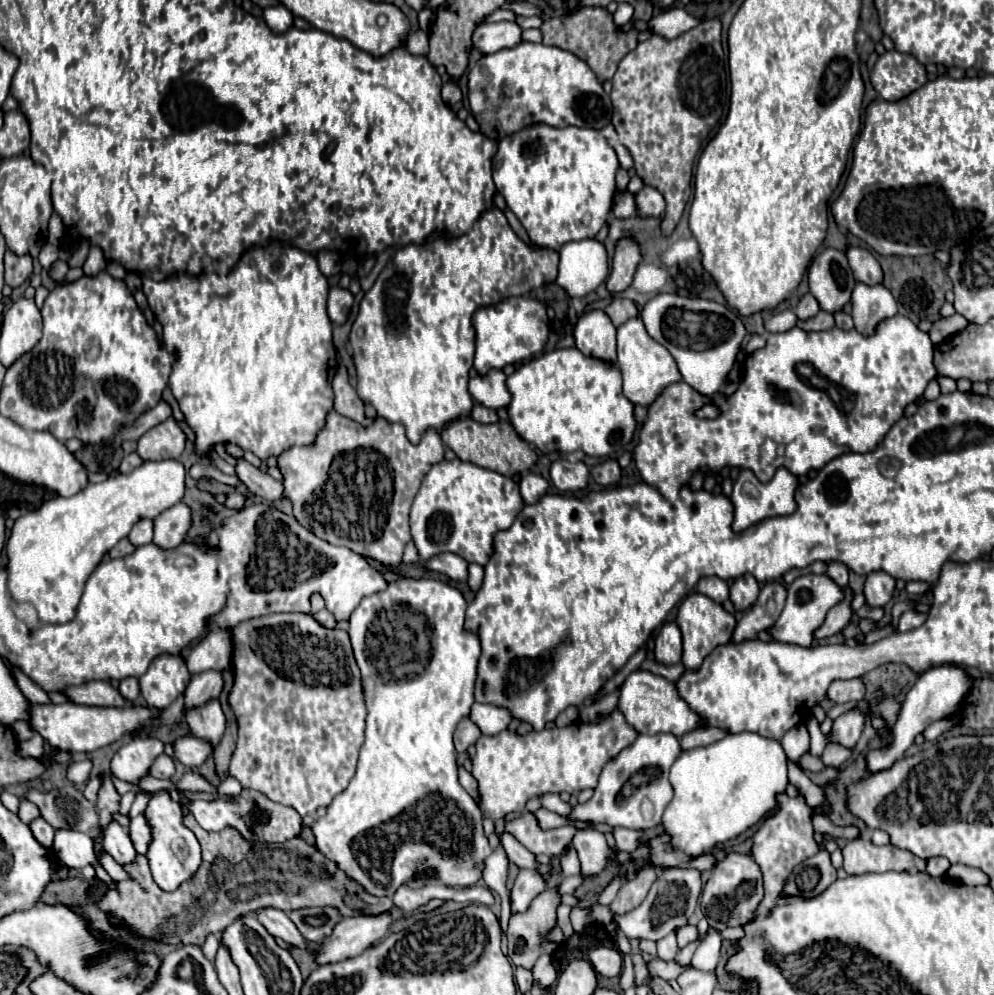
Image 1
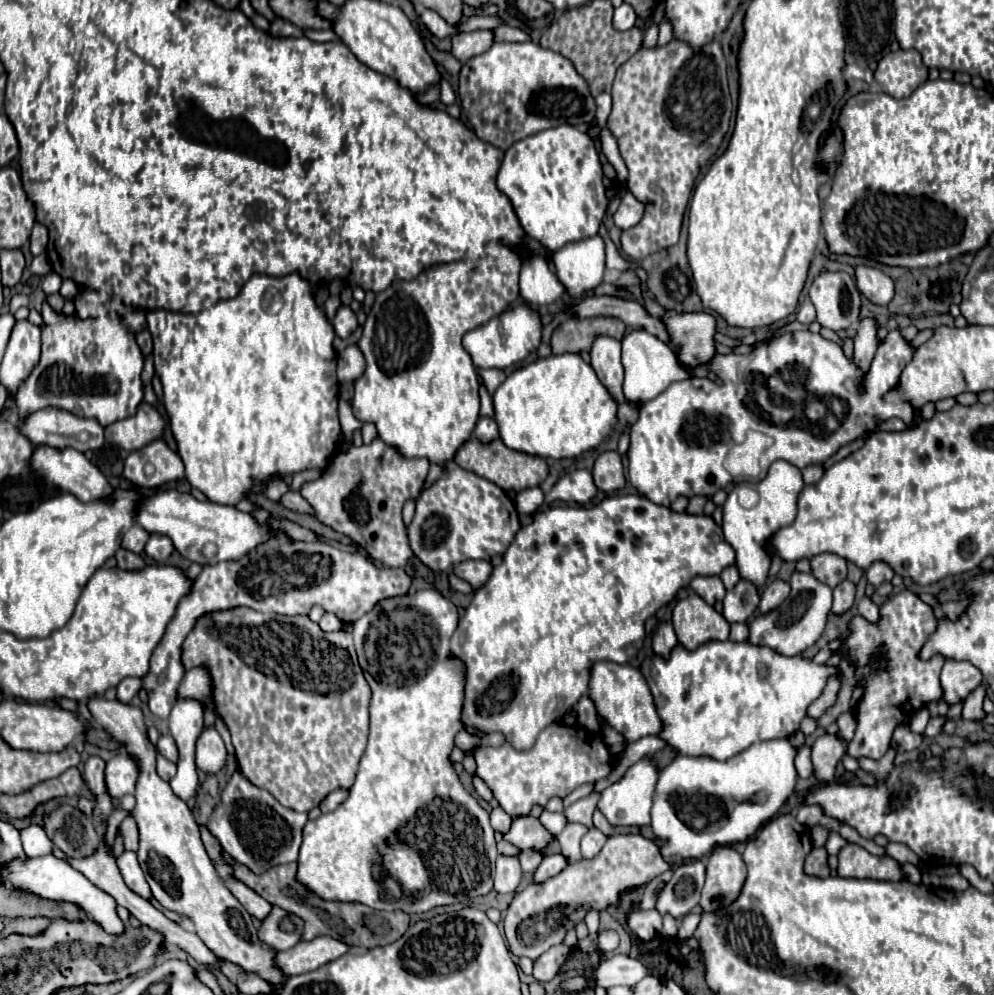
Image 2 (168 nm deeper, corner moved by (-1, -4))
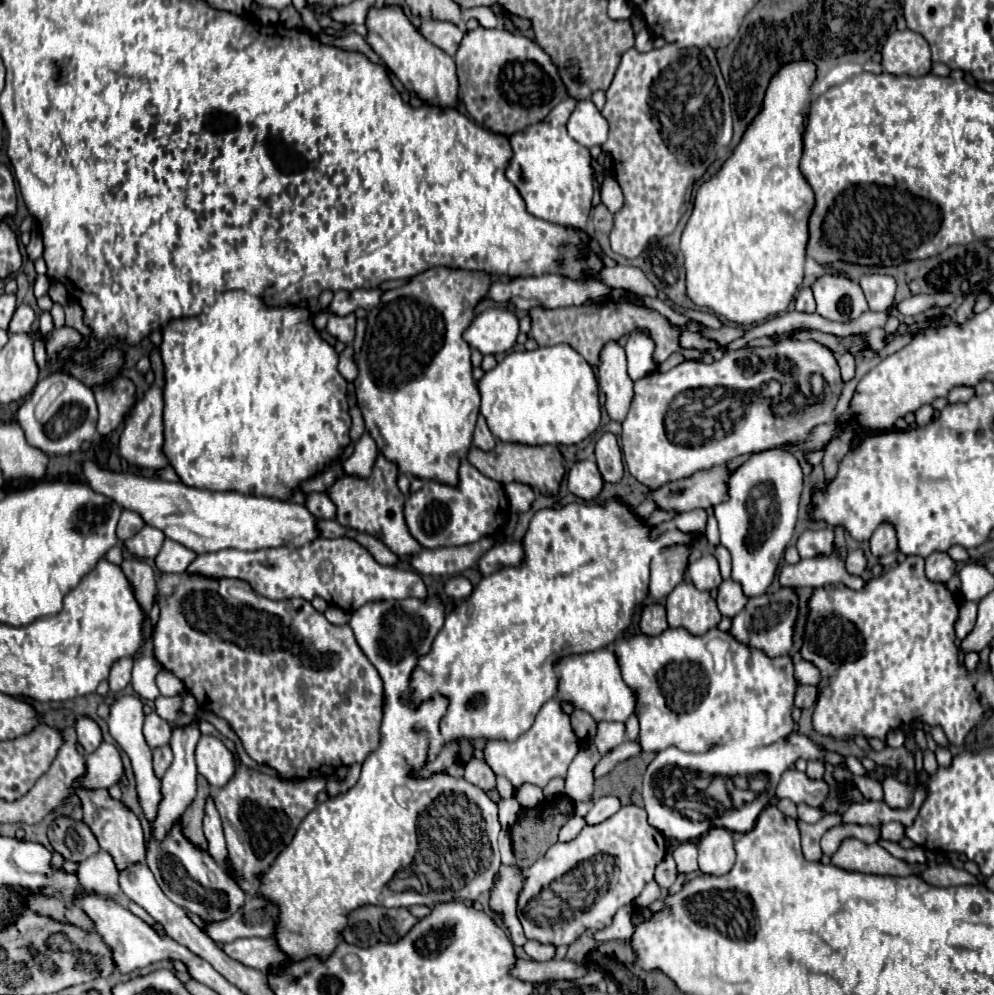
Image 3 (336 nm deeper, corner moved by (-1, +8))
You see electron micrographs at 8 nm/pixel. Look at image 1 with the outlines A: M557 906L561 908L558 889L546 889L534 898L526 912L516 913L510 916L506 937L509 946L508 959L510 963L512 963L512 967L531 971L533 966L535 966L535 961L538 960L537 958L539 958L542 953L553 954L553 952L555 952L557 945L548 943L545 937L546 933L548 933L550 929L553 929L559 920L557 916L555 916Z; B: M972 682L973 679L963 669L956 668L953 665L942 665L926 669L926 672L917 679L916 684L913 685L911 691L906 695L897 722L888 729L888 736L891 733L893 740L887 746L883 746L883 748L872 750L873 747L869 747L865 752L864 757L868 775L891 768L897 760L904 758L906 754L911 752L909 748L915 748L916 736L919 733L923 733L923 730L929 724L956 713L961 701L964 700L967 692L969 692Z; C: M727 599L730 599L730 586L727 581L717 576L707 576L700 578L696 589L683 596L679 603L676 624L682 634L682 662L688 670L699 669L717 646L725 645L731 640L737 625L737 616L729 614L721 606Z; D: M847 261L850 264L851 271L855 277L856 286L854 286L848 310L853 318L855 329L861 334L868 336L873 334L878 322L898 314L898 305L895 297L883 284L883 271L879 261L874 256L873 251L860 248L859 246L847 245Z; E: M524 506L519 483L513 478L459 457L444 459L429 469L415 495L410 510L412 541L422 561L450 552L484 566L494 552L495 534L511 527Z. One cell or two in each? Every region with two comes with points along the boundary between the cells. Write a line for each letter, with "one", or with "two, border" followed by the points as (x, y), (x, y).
A: one
B: one
C: two, border (695, 590), (708, 596), (721, 604)
D: two, border (856, 281), (870, 284), (882, 283)
E: one

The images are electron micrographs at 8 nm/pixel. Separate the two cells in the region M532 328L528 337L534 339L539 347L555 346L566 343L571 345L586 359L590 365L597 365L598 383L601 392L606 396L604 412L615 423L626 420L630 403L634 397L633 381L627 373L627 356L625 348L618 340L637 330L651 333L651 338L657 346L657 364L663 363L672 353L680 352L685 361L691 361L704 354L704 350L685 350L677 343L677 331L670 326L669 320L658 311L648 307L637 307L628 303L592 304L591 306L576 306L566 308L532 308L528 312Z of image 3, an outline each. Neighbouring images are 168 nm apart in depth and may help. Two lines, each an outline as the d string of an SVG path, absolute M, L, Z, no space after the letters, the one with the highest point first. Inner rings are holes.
M628 303L592 304L591 306L576 306L566 308L532 308L528 312L532 328L528 337L534 339L539 347L555 346L566 343L571 345L586 359L590 365L597 365L603 344L609 340L618 341L622 337L637 330L645 330L651 333L651 338L657 346L657 364L663 363L672 353L680 352L685 361L691 361L704 354L704 350L685 350L677 343L677 331L670 326L669 320L658 311L648 307L637 307Z
M615 340L603 344L597 369L600 390L606 395L603 410L609 419L621 424L626 420L634 397L633 381L627 373L625 348Z

